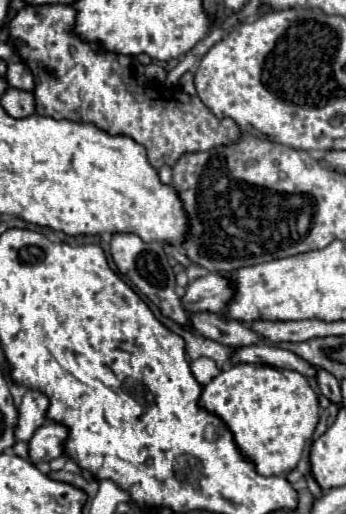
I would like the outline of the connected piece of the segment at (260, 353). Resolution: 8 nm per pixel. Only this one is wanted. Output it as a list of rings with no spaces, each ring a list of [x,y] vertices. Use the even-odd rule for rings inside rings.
[[[264,343],[258,345],[248,345],[242,347],[242,351],[236,351],[232,357],[234,363],[260,363],[260,365],[270,365],[276,369],[290,369],[298,371],[300,375],[314,379],[316,377],[316,367],[294,355],[292,351],[284,351],[278,347],[268,347]]]

